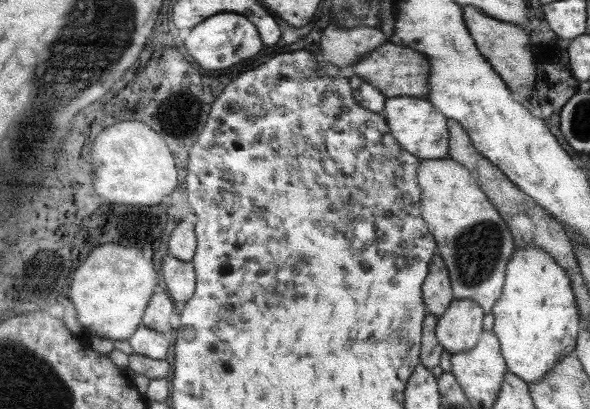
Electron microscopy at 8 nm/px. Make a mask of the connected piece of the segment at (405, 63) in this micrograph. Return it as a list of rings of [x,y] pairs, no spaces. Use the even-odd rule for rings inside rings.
[[[390,41],[369,53],[359,63],[349,69],[351,74],[360,75],[370,84],[381,89],[385,97],[409,96],[427,98],[429,96],[429,79],[432,73],[432,63],[424,53],[410,47],[395,45]]]

